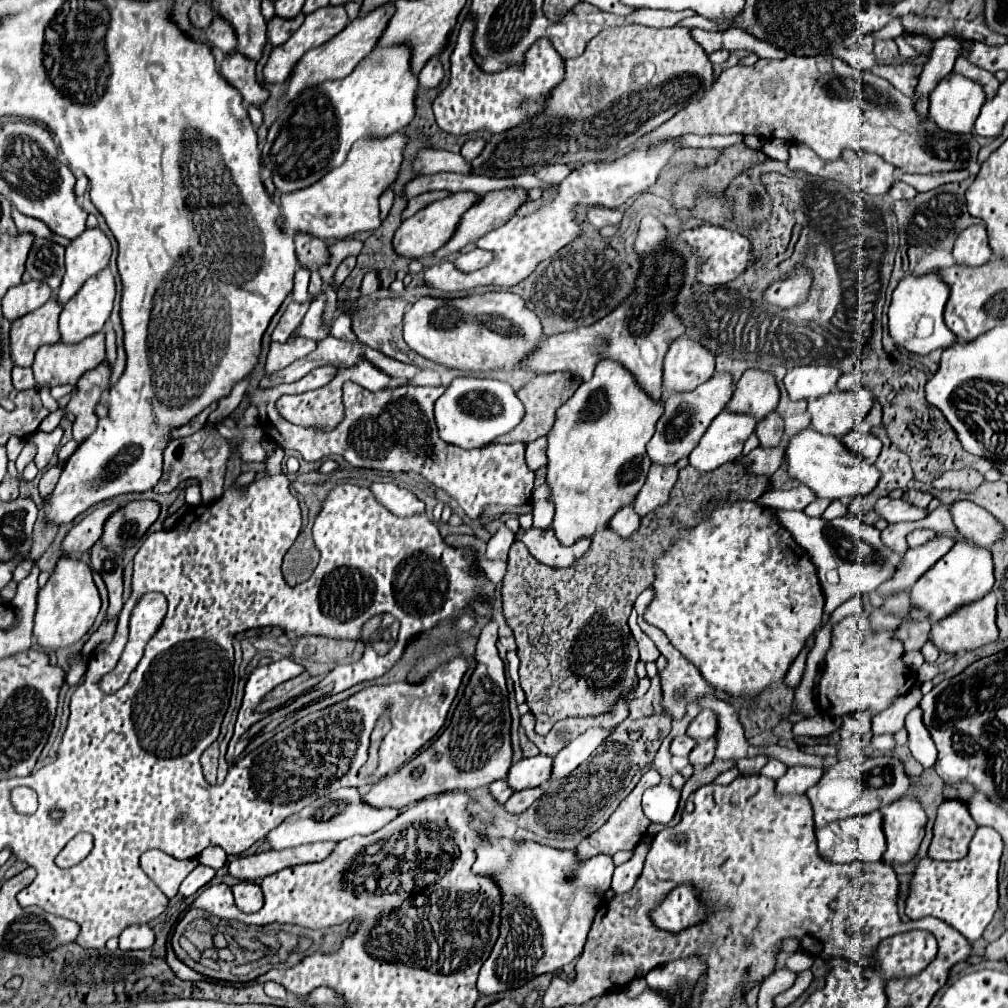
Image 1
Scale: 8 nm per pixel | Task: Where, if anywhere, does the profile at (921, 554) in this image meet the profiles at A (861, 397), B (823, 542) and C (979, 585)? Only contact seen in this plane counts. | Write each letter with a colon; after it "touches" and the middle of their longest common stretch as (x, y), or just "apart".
A: apart
B: touches (895, 573)
C: touches (932, 564)

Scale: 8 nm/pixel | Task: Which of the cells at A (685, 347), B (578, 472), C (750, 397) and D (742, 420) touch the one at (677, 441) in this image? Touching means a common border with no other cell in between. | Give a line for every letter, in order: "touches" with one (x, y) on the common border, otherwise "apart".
A: touches (691, 389)
B: touches (654, 432)
C: touches (729, 399)
D: touches (705, 431)

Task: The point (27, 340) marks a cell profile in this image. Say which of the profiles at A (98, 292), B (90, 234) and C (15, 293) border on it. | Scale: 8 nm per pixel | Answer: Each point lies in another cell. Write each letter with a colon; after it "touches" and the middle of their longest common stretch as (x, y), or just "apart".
A: touches (58, 324)
B: touches (58, 300)
C: touches (33, 309)

